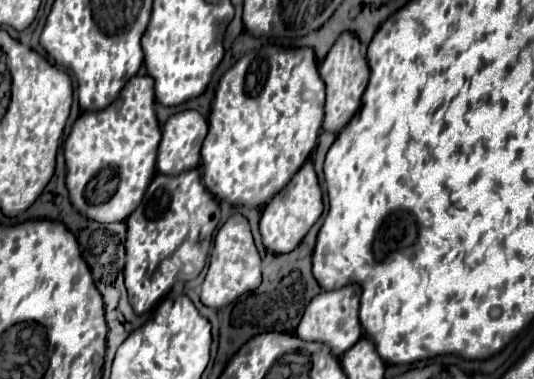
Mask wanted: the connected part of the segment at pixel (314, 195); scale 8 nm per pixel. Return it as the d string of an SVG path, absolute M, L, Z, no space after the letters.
M308 160L296 172L292 182L288 182L288 186L284 190L280 190L280 194L276 194L264 206L262 218L260 218L262 244L272 254L288 254L288 252L292 252L302 242L302 238L308 234L308 230L316 224L316 220L322 216L322 210L324 210L322 190L318 186L318 178L316 178L316 172L312 168L312 162Z

